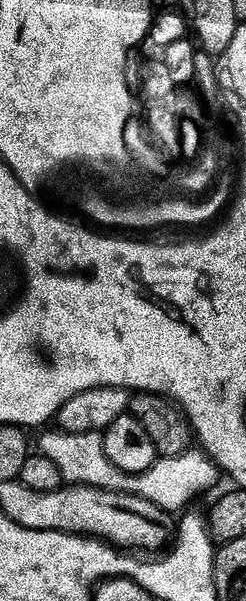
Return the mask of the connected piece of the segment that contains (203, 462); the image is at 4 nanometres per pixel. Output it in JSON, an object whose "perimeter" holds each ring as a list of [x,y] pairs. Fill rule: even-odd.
{"perimeter":[[[55,432],[56,434],[44,434],[40,438],[40,446],[38,446],[39,453],[44,454],[46,457],[49,457],[50,460],[54,462],[58,466],[58,470],[61,472],[61,476],[65,483],[71,484],[73,486],[93,486],[95,489],[102,489],[102,490],[113,490],[113,491],[124,491],[128,494],[136,494],[138,497],[145,498],[148,501],[152,501],[154,505],[158,505],[161,509],[165,512],[175,512],[174,510],[183,511],[185,508],[183,506],[188,506],[191,504],[192,501],[195,500],[199,494],[204,494],[207,490],[212,490],[216,486],[216,481],[219,478],[222,478],[222,471],[219,470],[216,466],[216,463],[212,461],[211,458],[208,457],[207,454],[204,453],[203,450],[199,448],[193,448],[191,450],[187,450],[182,456],[174,456],[173,458],[160,458],[157,462],[153,464],[146,471],[145,474],[124,474],[118,468],[114,468],[114,464],[110,464],[110,460],[106,456],[106,452],[104,451],[104,440],[100,434],[65,434],[63,432]]]}

